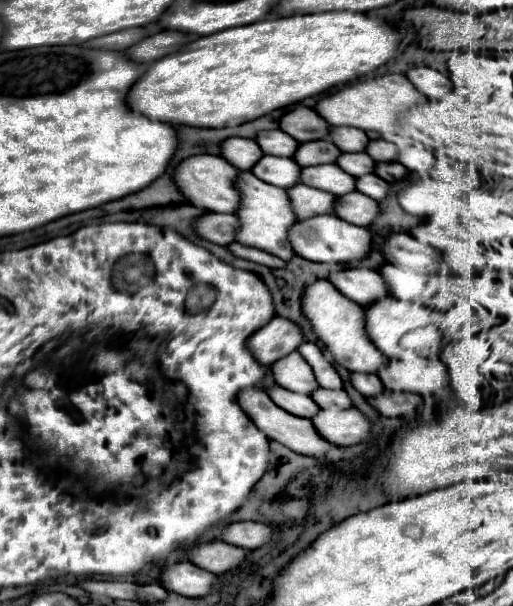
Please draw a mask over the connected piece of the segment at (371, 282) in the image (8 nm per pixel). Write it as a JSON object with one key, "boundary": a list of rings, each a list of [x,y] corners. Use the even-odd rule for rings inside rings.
{"boundary":[[[346,268],[328,278],[344,296],[352,298],[360,306],[368,306],[380,298],[390,296],[384,278],[376,270]]]}

